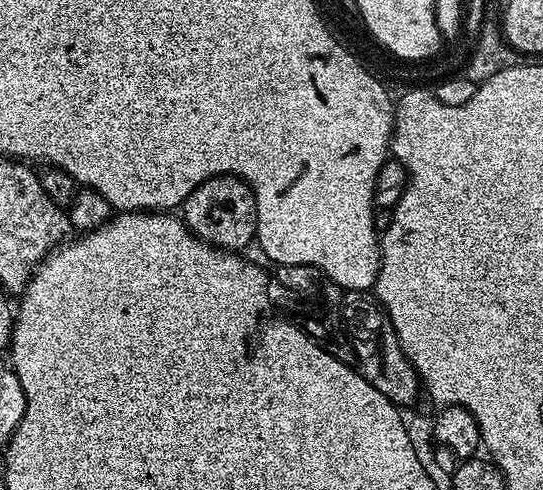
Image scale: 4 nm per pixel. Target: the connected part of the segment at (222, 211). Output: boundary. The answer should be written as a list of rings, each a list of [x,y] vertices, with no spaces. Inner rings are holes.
[[[218,175],[197,185],[197,189],[193,189],[193,193],[189,193],[183,202],[181,218],[201,241],[236,253],[242,252],[242,247],[247,247],[250,243],[252,246],[259,230],[255,194],[250,185],[238,175]]]

